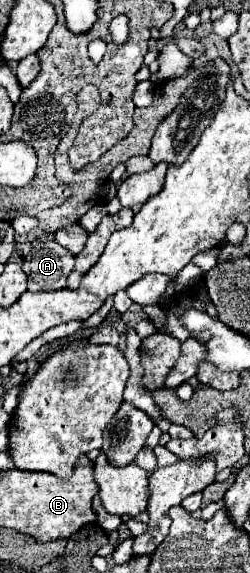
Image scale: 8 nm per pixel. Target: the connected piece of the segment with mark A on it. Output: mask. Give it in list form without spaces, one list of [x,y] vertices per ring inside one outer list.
[[[36,241],[32,243],[32,251],[24,257],[22,269],[28,277],[28,291],[64,289],[74,269],[74,255],[56,241]]]

